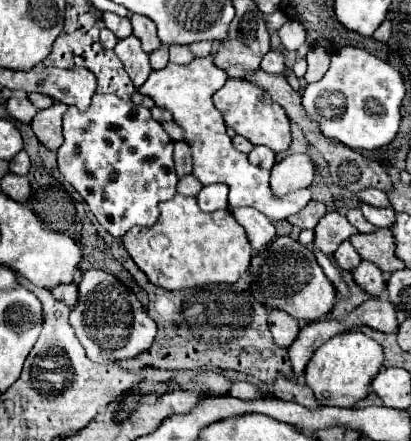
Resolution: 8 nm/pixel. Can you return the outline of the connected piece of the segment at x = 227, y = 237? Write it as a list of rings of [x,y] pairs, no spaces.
[[[176,194],[174,198],[166,200],[160,206],[160,222],[156,222],[150,228],[134,226],[130,232],[122,236],[126,252],[132,256],[136,266],[148,276],[148,280],[164,290],[184,290],[184,288],[196,288],[196,286],[208,286],[208,284],[234,284],[240,274],[244,274],[250,266],[252,258],[252,246],[246,238],[244,228],[230,216],[230,210],[216,210],[216,212],[200,212],[196,198],[188,198],[182,194]]]

